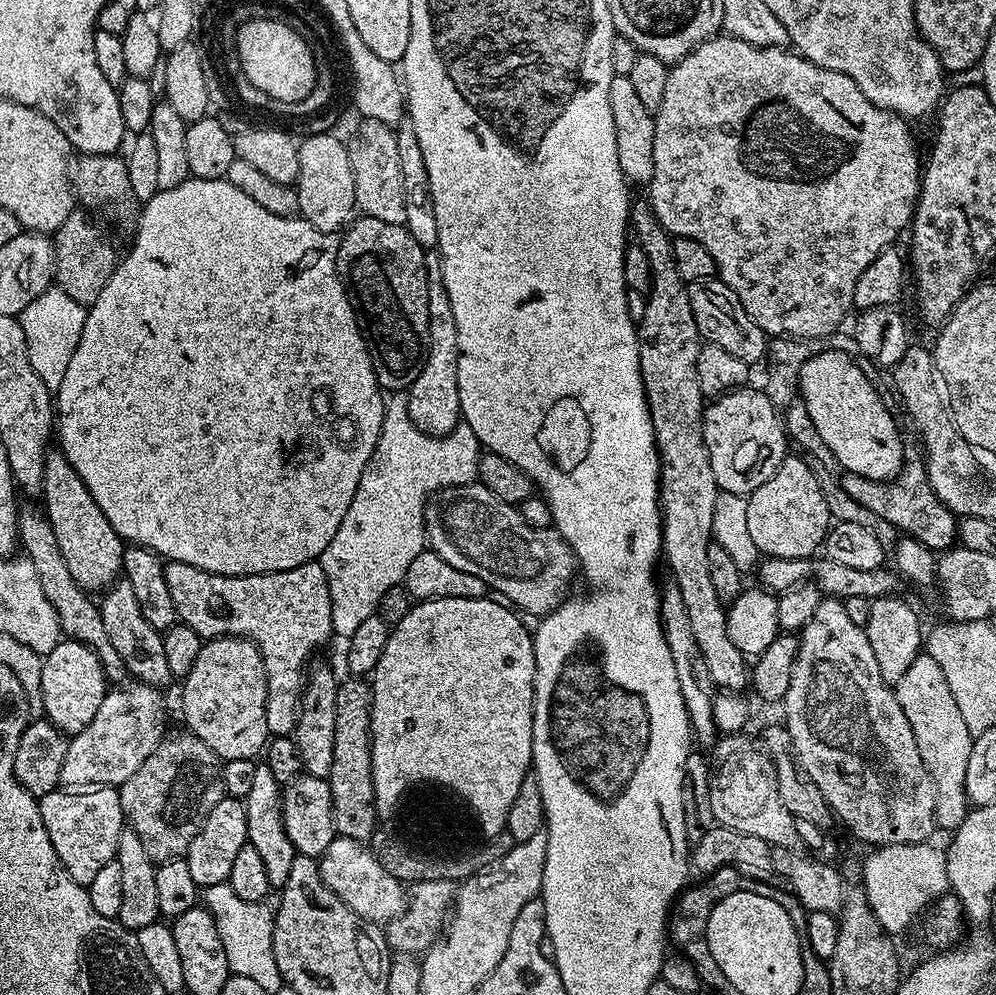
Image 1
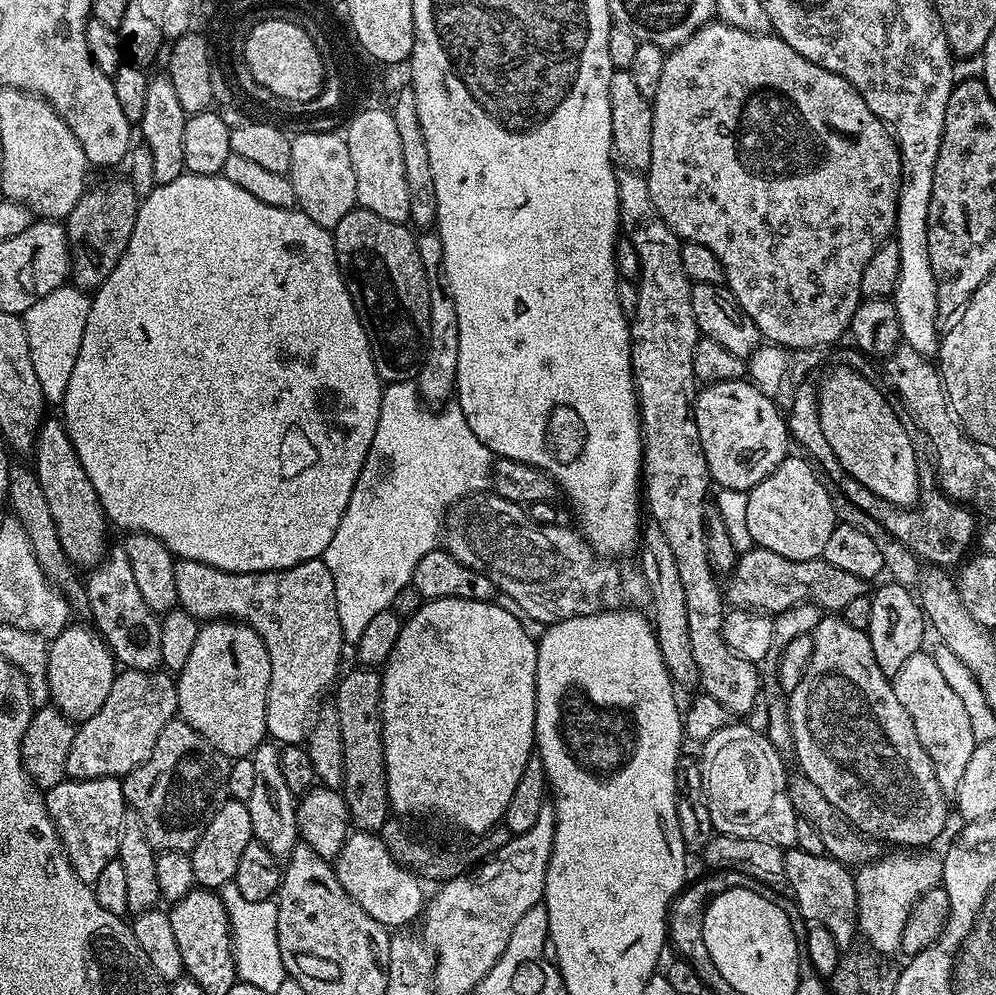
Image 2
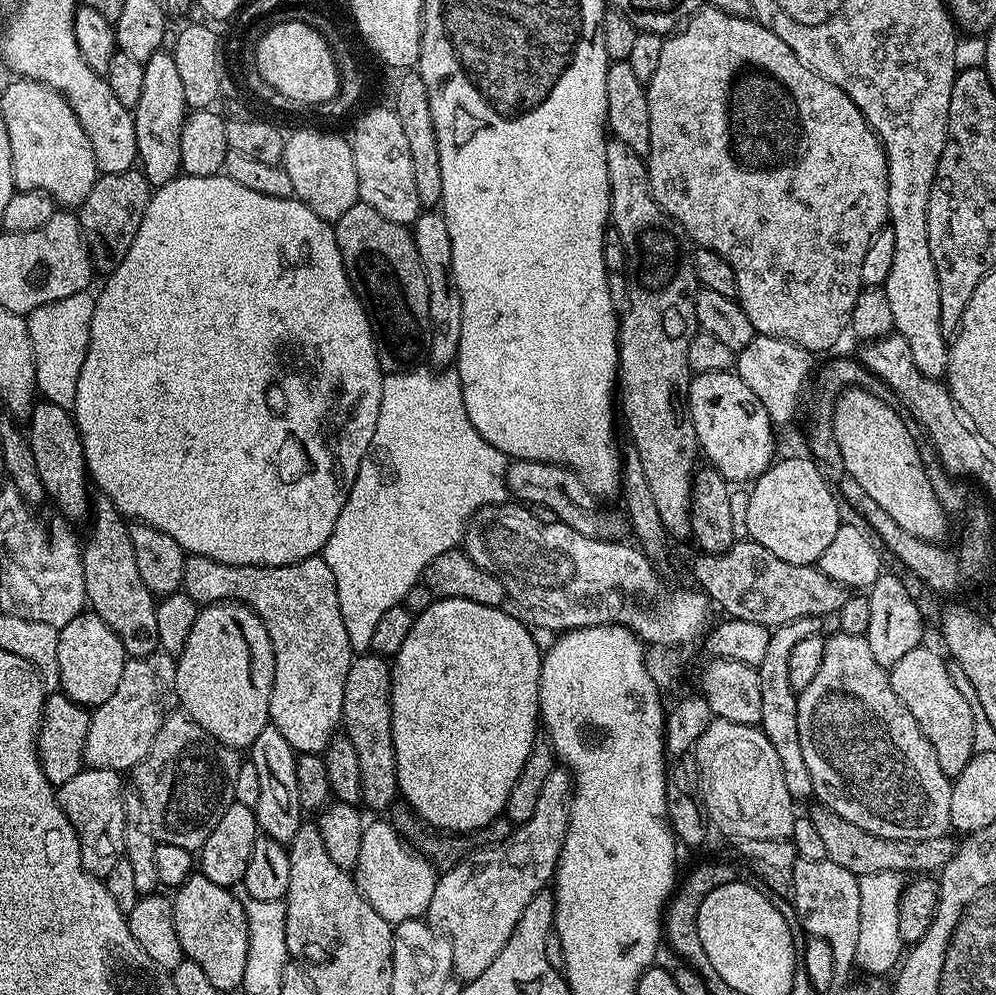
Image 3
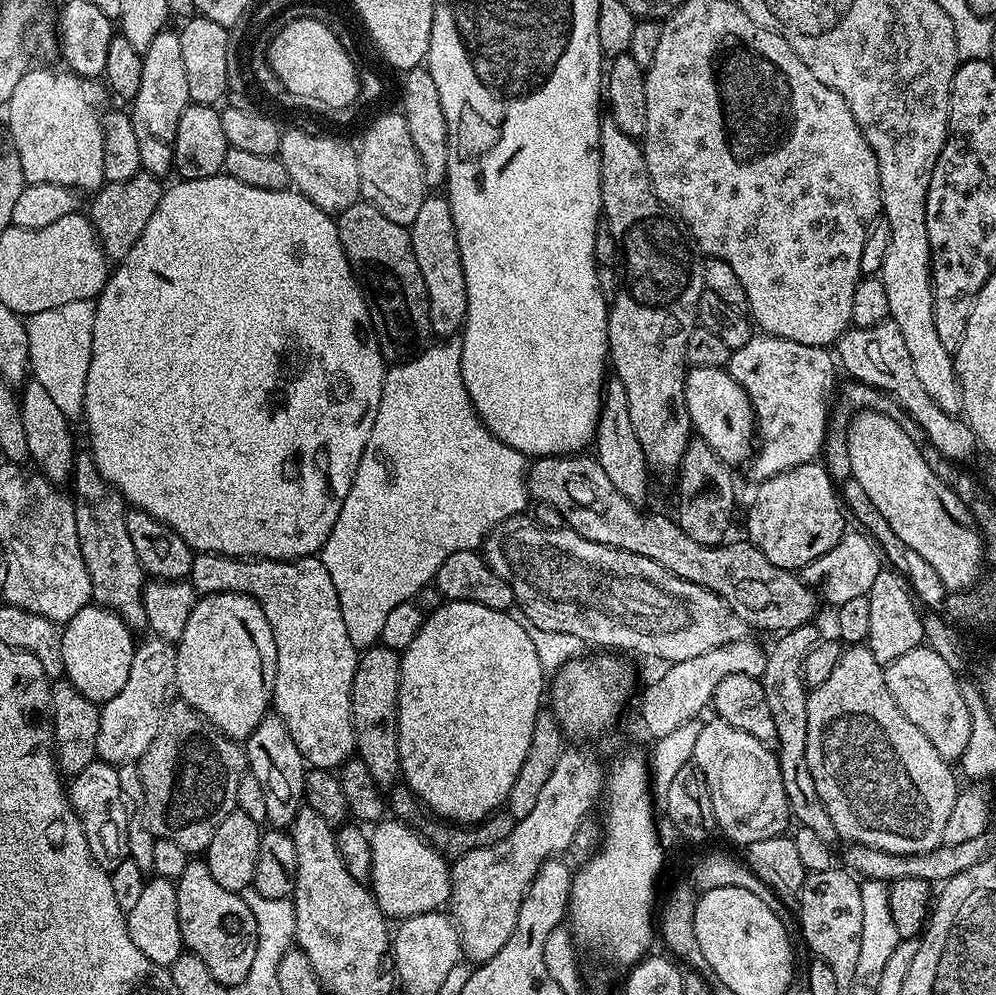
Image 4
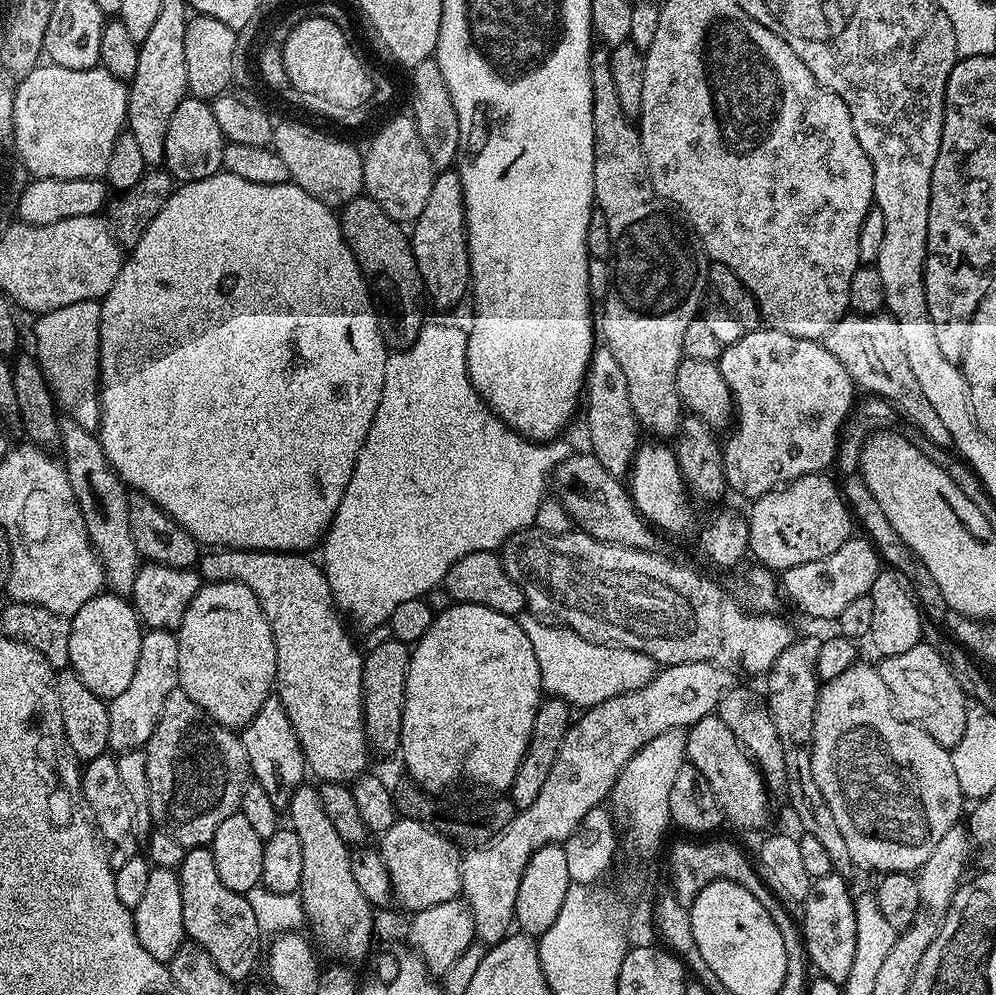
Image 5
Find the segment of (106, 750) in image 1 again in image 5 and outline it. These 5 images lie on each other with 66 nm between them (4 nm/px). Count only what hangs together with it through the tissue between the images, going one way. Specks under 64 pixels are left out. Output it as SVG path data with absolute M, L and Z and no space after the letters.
M149 629L143 633L134 678L130 686L126 686L126 690L122 690L122 694L118 694L118 698L114 698L108 704L110 714L108 746L113 753L131 752L147 745L150 734L157 726L166 698L179 685L177 670L178 646L175 633L156 629Z

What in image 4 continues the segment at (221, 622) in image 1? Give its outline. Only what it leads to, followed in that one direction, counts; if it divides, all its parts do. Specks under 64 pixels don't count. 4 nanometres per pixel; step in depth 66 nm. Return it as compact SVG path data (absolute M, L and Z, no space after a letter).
M198 552L193 555L192 569L187 579L200 594L245 592L260 603L270 622L278 654L271 707L275 715L286 722L286 730L290 730L290 738L303 754L305 765L339 769L356 750L352 725L352 683L358 650L354 642L350 642L350 634L346 634L346 622L342 622L338 594L334 590L334 582L330 582L330 574L326 574L324 563L316 556L304 556L301 560L257 560L223 556L217 552Z

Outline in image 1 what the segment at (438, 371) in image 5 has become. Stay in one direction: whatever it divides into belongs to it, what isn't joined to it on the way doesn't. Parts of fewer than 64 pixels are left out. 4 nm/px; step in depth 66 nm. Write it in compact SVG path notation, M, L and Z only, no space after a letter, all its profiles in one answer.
M392 394L387 397L382 430L362 470L362 478L358 478L358 490L354 490L354 498L338 530L334 530L334 538L330 538L326 550L320 555L318 561L326 574L332 607L332 630L337 637L352 636L365 618L377 615L382 596L391 587L403 585L406 570L410 570L410 562L414 562L414 558L418 558L418 554L426 548L425 504L442 488L473 483L477 479L476 471L481 455L481 442L468 424L463 422L457 424L456 428L450 430L445 436L431 436L418 430L418 426L414 426L408 413L407 395Z

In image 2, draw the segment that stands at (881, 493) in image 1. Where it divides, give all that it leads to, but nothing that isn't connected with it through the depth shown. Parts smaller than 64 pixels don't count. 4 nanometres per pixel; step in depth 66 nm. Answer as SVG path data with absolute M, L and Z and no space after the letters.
M917 439L915 446L920 498L914 510L899 508L897 504L891 504L878 498L878 494L874 494L874 490L866 490L866 486L862 486L862 482L858 482L852 476L841 475L839 477L839 491L850 503L858 506L858 510L866 510L866 514L870 514L870 518L874 518L874 522L886 526L886 530L890 530L890 534L894 534L894 538L898 538L898 542L905 544L918 561L928 566L952 570L952 567L955 569L969 555L968 547L971 544L973 547L974 541L977 539L978 516L967 504L953 500L940 489L934 453L927 439Z

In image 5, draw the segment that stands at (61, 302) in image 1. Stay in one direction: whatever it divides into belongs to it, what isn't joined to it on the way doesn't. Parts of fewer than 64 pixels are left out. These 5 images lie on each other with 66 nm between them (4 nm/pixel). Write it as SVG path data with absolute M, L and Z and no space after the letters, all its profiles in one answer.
M100 301L73 302L71 306L45 312L37 320L40 321L36 324L34 355L52 386L57 405L65 415L74 418L74 422L96 432L100 426Z

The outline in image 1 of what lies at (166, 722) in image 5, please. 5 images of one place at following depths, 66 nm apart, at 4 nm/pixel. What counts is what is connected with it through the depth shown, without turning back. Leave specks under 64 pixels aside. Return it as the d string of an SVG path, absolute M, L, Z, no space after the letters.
M183 735L162 739L142 766L118 788L127 827L142 838L146 854L154 862L183 857L190 842L194 842L194 834L206 822L206 814L226 795L220 757L196 736Z

